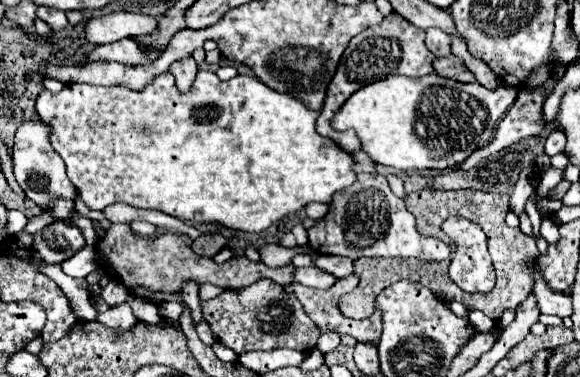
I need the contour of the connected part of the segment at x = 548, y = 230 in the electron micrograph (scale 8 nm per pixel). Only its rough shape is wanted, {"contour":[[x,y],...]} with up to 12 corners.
{"contour":[[542,218],[540,234],[548,244],[558,242],[558,226]]}

